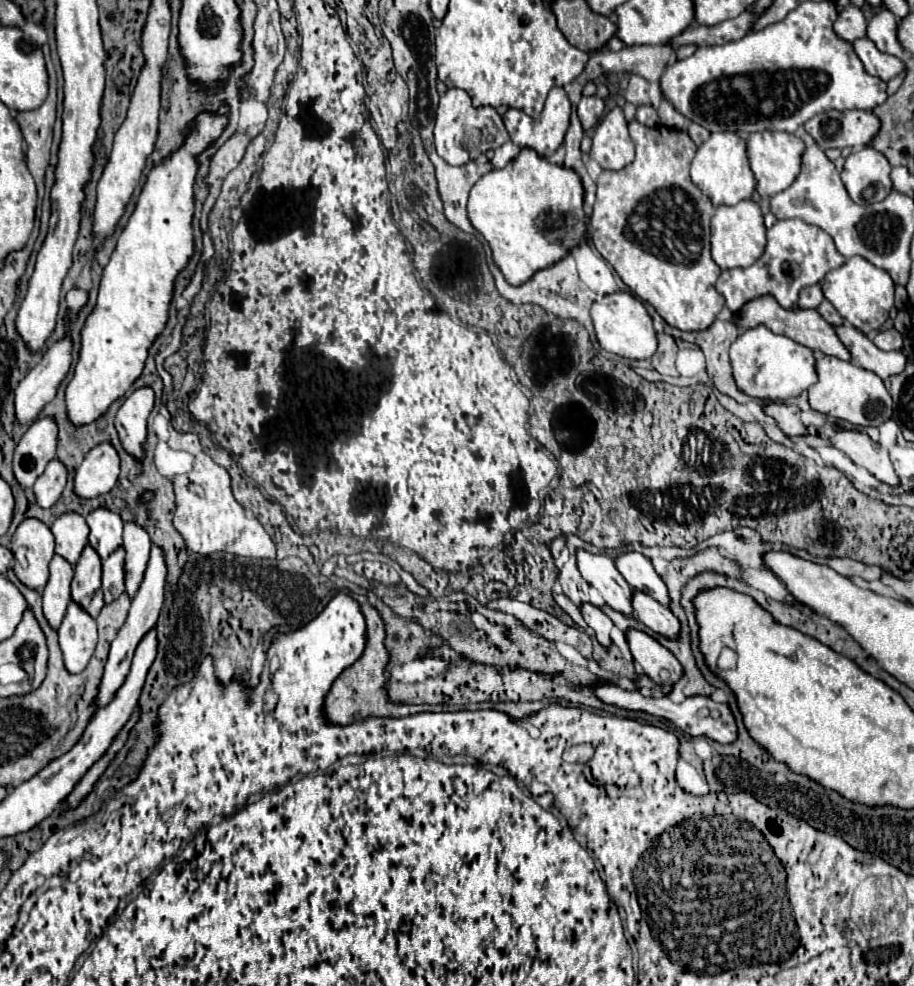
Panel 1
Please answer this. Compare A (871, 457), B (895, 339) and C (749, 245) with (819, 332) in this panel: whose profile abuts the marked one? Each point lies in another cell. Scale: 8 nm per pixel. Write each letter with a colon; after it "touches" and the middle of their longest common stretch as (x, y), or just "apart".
A: apart
B: apart
C: apart

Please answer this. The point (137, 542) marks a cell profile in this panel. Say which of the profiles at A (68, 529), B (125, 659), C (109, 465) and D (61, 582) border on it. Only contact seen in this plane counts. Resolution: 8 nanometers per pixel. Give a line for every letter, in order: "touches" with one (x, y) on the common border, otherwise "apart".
A: apart
B: touches (144, 572)
C: apart
D: apart

